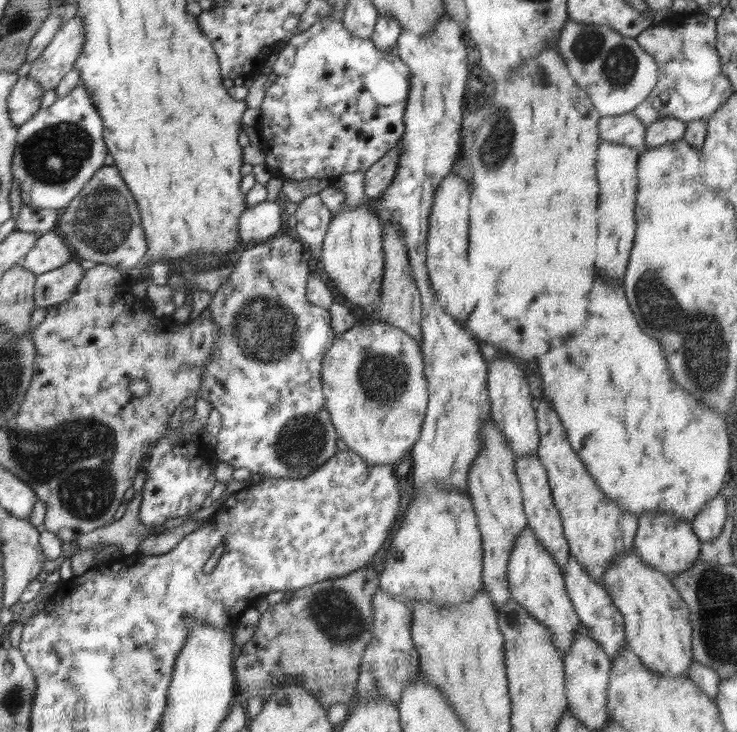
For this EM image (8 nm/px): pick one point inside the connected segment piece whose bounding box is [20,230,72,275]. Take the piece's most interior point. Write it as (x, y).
(48, 253)

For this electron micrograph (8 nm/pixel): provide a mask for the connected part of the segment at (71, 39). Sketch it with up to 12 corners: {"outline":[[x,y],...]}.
{"outline":[[74,16],[56,31],[27,76],[55,89],[82,51],[84,24]]}

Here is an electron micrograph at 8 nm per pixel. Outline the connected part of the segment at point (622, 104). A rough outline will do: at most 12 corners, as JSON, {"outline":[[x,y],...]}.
{"outline":[[566,18],[558,50],[602,117],[646,100],[654,56]]}

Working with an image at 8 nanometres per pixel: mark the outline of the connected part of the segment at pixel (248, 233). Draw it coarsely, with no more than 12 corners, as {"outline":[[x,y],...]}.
{"outline":[[269,200],[246,207],[238,219],[242,245],[276,236],[281,209]]}

